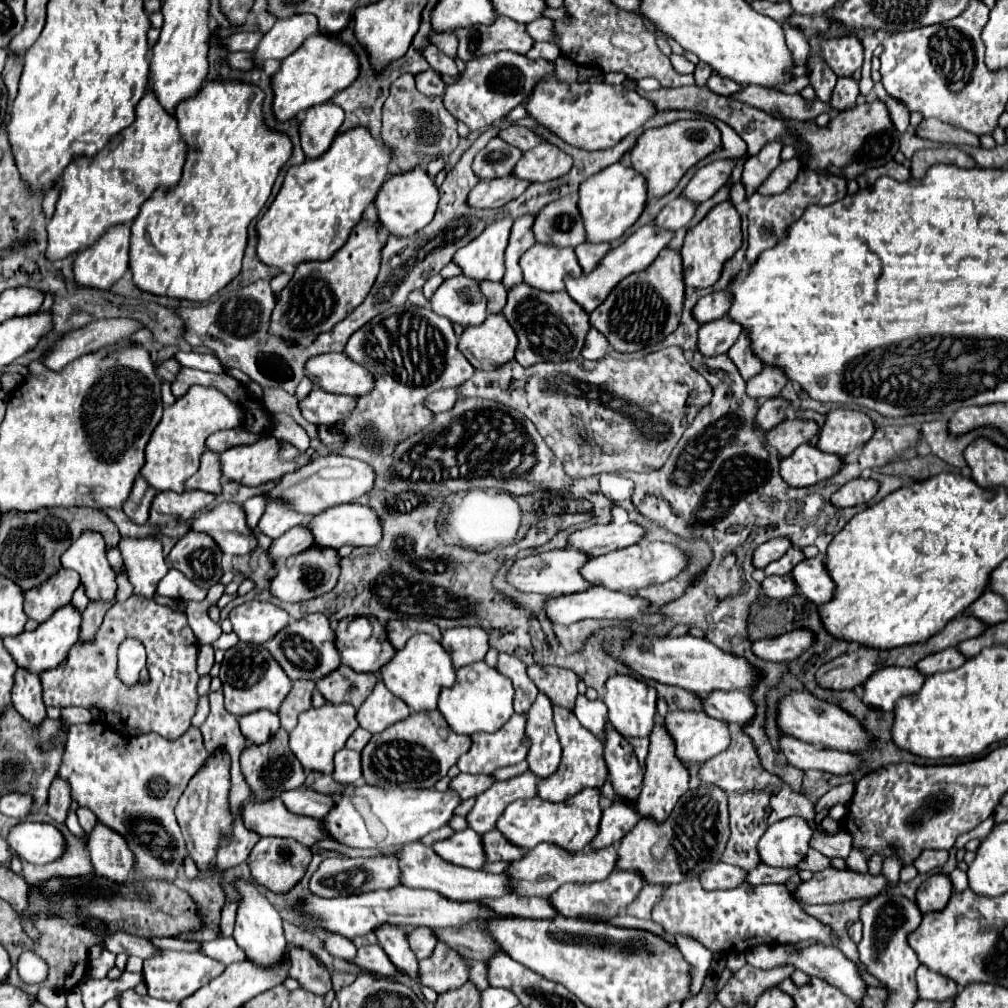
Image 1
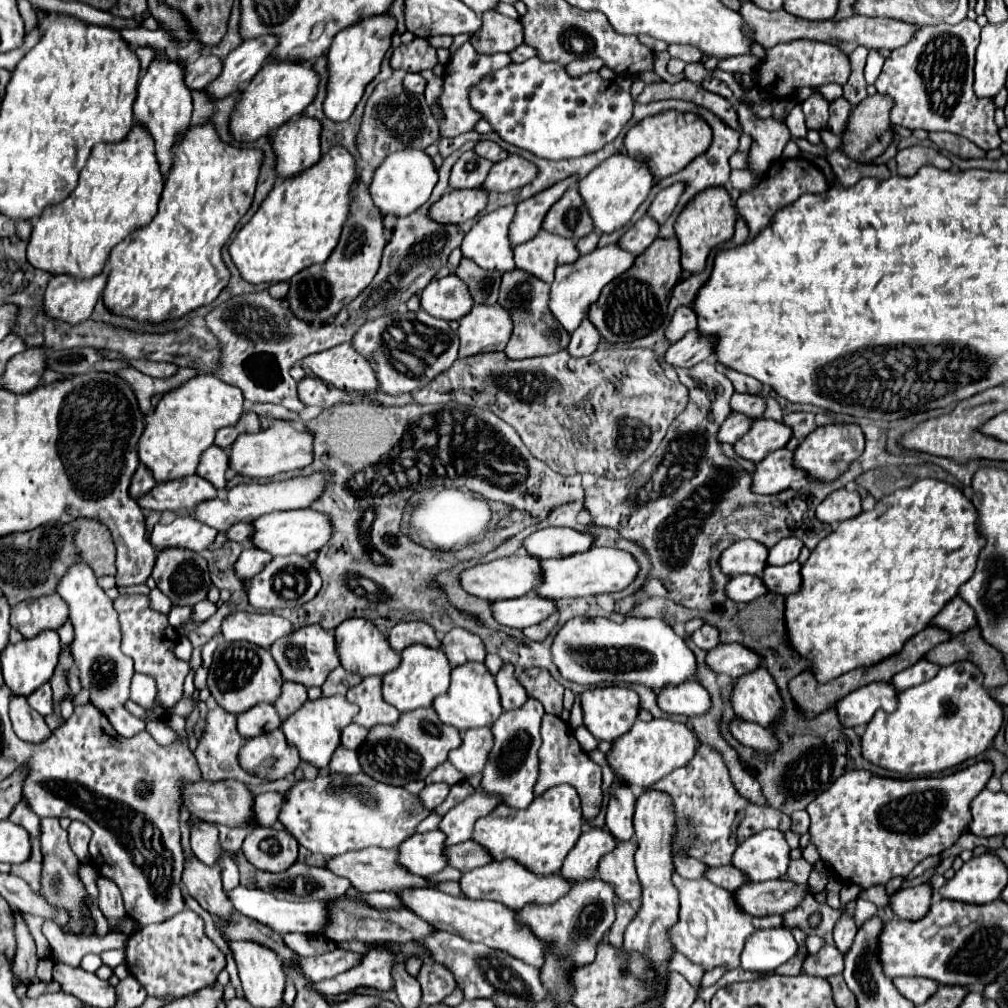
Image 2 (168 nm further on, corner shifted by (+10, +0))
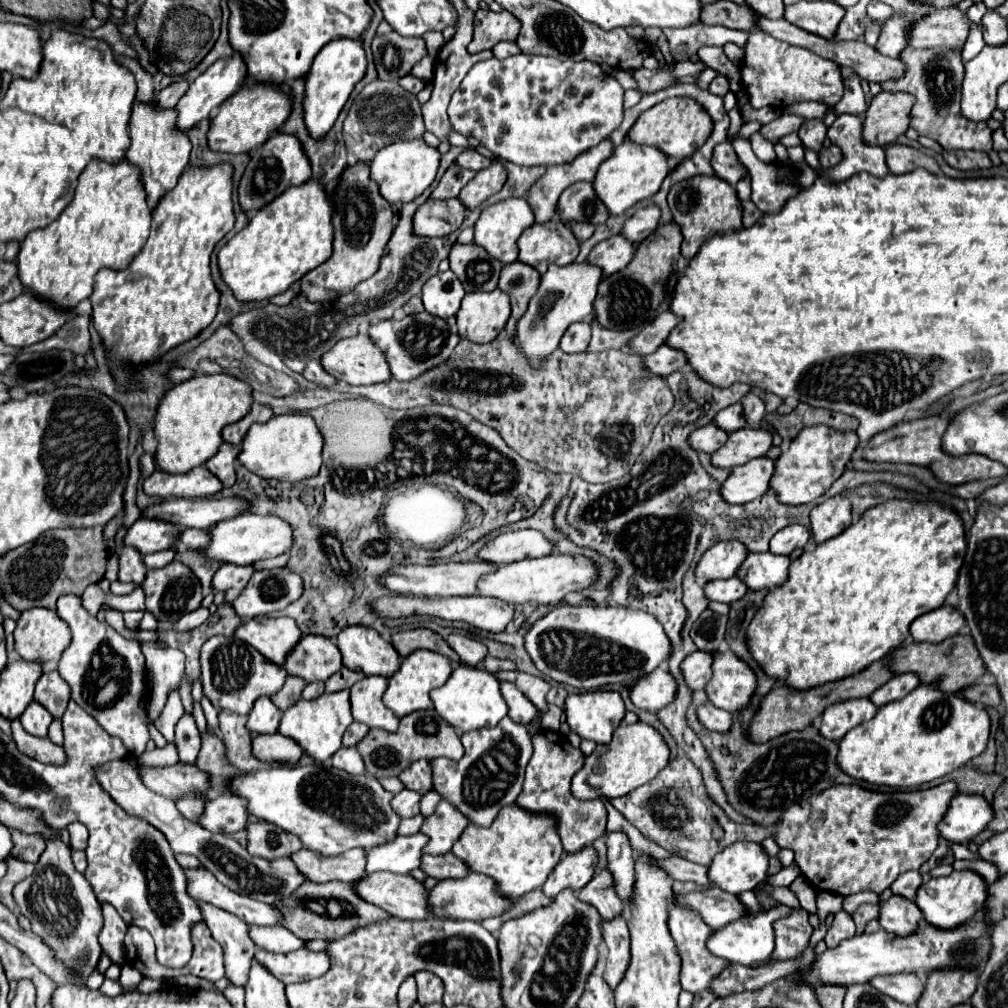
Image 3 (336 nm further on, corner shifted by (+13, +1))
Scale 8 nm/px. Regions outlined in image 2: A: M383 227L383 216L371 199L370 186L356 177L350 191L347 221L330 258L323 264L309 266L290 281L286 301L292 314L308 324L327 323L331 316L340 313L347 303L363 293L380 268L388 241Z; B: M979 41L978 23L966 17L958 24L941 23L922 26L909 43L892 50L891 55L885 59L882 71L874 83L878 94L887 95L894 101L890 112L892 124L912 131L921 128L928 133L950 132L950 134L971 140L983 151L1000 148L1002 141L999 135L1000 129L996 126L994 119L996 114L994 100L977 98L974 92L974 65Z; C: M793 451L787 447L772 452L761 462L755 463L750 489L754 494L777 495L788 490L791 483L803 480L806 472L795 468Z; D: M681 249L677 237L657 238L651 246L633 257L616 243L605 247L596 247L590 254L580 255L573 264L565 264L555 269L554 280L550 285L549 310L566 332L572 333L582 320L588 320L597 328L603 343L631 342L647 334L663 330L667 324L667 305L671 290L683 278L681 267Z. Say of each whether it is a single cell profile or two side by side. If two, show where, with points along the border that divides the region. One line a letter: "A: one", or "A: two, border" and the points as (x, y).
A: one
B: one
C: one
D: two, border (634, 257), (631, 265), (613, 278), (600, 291), (598, 297), (587, 310), (588, 316)

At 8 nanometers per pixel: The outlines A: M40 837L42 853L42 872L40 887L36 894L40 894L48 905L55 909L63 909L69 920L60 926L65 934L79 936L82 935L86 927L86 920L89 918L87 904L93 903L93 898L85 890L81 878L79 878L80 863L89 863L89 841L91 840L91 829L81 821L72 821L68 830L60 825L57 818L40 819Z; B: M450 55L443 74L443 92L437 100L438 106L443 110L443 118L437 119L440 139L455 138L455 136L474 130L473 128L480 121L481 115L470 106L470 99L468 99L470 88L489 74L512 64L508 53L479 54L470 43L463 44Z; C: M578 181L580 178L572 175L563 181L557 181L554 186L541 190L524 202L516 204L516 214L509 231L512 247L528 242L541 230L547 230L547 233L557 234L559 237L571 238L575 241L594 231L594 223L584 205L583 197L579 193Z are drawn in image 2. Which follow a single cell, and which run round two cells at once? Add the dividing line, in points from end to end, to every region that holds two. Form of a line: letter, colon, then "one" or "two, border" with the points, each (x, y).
A: two, border (68, 830), (67, 841), (70, 849), (80, 862)
B: one
C: two, border (577, 185), (569, 187), (546, 212), (542, 220), (542, 229)

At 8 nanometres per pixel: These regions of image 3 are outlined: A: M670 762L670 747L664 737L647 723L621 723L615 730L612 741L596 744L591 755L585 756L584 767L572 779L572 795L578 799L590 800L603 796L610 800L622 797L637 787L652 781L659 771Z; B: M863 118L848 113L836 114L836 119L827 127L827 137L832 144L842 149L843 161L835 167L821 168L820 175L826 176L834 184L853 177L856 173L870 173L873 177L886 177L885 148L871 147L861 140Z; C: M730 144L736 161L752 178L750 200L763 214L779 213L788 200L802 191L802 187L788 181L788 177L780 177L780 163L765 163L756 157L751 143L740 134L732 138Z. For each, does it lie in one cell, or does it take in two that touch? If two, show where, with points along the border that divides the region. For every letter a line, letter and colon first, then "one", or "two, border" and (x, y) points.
A: one
B: one
C: one

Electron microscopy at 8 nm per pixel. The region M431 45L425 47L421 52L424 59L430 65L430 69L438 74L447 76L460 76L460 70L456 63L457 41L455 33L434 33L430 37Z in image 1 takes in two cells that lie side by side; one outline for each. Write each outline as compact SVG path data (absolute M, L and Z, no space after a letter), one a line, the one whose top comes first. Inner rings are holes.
M434 33L434 35L430 37L430 41L431 45L437 46L437 49L446 56L450 56L450 58L453 59L458 58L458 56L456 56L457 41L455 33Z
M427 46L421 52L424 59L430 65L430 69L435 70L438 74L447 74L447 76L452 77L460 76L456 59L450 58L450 56L446 56L443 52L440 52L437 46Z

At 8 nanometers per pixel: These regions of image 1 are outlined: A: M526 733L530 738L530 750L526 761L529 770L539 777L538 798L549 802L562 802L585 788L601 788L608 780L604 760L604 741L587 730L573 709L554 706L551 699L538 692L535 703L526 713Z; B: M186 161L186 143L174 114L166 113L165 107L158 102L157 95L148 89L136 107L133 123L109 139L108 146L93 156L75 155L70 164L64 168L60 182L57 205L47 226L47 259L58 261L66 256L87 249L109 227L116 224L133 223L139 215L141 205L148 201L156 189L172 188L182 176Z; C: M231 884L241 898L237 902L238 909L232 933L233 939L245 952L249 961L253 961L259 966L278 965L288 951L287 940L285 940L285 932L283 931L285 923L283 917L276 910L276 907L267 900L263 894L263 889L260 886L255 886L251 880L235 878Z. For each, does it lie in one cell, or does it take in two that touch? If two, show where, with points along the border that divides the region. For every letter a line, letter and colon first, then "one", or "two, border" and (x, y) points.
A: two, border (554, 706), (553, 724), (561, 746), (561, 754), (556, 770), (540, 779)
B: one
C: one

